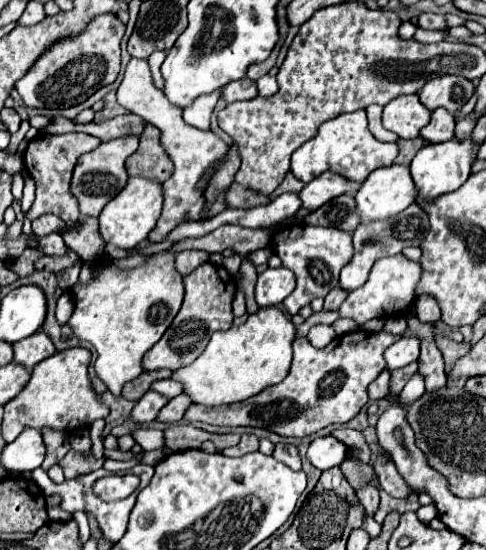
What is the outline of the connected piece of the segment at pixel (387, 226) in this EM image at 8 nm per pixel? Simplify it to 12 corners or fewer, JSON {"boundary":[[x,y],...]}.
{"boundary":[[413,203],[387,221],[359,223],[339,287],[367,281],[381,257],[419,247],[429,215]]}

